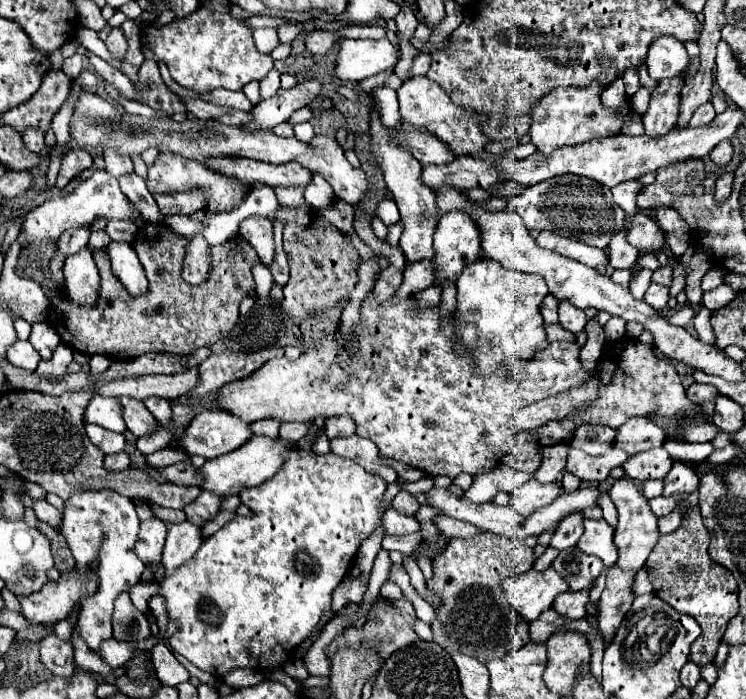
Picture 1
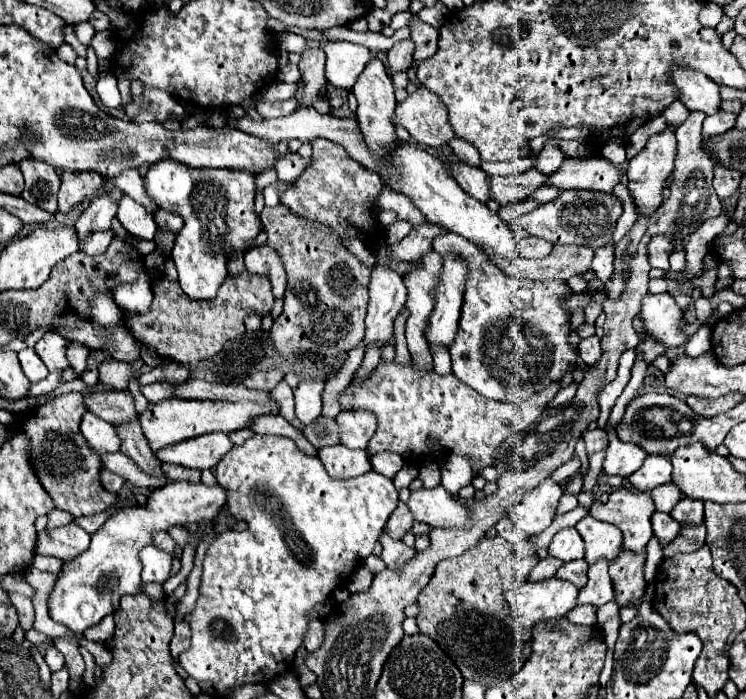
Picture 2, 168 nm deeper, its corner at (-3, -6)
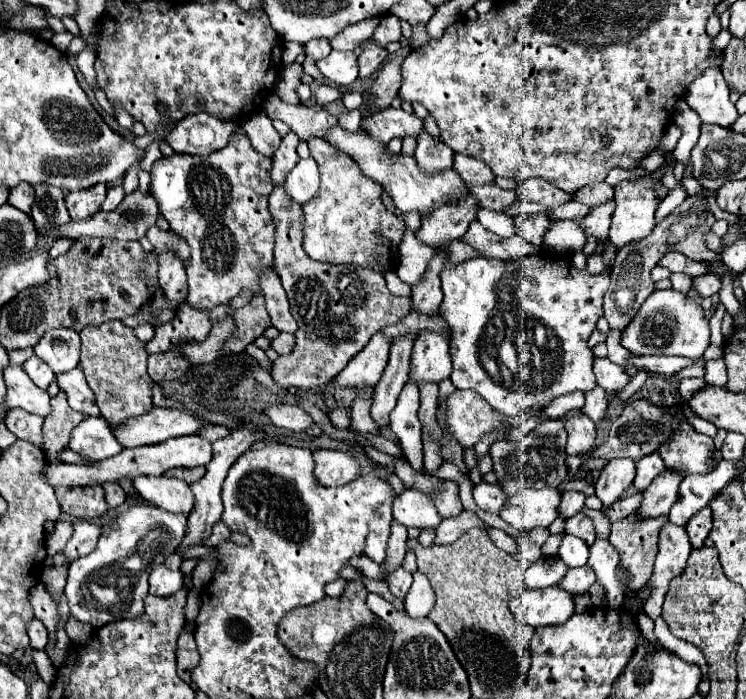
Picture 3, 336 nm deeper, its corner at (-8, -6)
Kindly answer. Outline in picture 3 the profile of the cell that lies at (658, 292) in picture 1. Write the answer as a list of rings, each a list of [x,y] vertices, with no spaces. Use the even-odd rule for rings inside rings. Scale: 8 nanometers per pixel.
[[[657,290],[651,294],[635,318],[621,332],[621,346],[635,354],[657,354],[657,356],[685,356],[685,358],[701,358],[709,346],[711,332],[709,320],[703,314],[703,308],[695,304],[687,294],[677,290]]]

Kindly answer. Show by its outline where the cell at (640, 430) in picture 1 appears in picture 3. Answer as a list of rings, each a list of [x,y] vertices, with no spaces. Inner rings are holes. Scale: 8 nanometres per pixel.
[[[627,458],[611,460],[595,482],[595,496],[603,502],[603,508],[611,508],[613,502],[621,498],[625,488],[631,486],[635,478],[635,462]]]

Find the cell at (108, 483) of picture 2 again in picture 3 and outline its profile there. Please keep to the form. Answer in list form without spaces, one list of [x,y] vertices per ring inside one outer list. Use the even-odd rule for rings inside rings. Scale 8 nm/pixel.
[[[103,484],[103,490],[105,490],[105,500],[107,500],[111,510],[117,510],[125,504],[127,494],[119,484]]]

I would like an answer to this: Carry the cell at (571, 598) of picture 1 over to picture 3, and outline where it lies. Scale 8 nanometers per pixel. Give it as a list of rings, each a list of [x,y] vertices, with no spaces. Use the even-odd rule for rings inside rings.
[[[595,540],[589,546],[589,562],[587,562],[595,574],[597,582],[605,588],[607,604],[611,608],[619,608],[623,604],[623,588],[617,580],[617,566],[619,566],[619,556],[615,548],[611,546],[609,540]]]

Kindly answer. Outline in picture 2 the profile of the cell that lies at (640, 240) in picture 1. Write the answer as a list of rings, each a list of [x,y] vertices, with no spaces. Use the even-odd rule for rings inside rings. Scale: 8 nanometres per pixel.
[[[652,238],[648,242],[648,262],[652,268],[662,268],[662,270],[668,270],[670,264],[668,264],[668,256],[672,252],[672,242],[670,238]]]

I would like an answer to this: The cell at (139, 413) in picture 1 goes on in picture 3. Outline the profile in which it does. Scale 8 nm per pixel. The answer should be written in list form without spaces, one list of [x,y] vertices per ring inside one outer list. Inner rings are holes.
[[[77,366],[71,372],[55,374],[57,386],[67,394],[69,406],[77,412],[83,412],[85,416],[99,416],[99,408],[95,404],[95,396],[91,388],[85,382],[83,370]]]

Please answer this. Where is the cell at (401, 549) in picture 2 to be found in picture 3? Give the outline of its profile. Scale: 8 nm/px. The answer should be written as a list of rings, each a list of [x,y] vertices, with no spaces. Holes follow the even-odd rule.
[[[397,568],[395,572],[391,572],[391,576],[387,580],[389,580],[389,592],[399,600],[405,598],[405,594],[409,592],[411,582],[413,582],[411,574],[407,570],[403,570],[403,568]]]

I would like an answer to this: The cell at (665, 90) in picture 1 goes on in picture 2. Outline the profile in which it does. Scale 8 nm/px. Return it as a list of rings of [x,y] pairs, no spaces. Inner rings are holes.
[[[666,126],[662,132],[652,134],[648,144],[630,160],[628,190],[634,196],[634,202],[640,210],[640,214],[642,212],[654,212],[654,208],[658,208],[658,204],[662,202],[664,182],[674,168],[674,152],[676,152],[676,130],[672,126]]]

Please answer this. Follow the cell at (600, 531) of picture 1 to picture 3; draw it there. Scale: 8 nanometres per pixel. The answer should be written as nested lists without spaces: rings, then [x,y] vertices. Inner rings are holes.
[[[579,512],[577,516],[571,516],[571,518],[565,520],[565,534],[579,536],[579,538],[585,540],[589,546],[595,542],[595,526],[593,526],[591,518],[585,516],[583,512]]]

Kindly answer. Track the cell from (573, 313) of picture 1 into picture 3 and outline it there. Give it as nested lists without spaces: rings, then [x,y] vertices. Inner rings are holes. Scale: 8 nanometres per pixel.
[[[595,358],[593,372],[597,376],[597,384],[607,394],[621,392],[629,384],[629,380],[631,380],[631,376],[625,372],[625,368],[613,364],[609,358]]]

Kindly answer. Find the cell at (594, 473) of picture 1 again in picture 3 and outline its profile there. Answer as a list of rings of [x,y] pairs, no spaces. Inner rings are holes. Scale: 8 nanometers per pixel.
[[[563,492],[561,504],[559,504],[559,514],[565,518],[571,518],[583,510],[583,502],[585,502],[585,496],[581,492]]]

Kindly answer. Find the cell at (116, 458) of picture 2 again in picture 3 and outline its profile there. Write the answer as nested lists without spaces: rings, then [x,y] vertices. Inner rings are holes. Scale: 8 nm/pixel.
[[[139,476],[133,480],[139,496],[167,512],[189,514],[195,506],[195,498],[189,490],[189,484],[183,480],[167,476]]]

